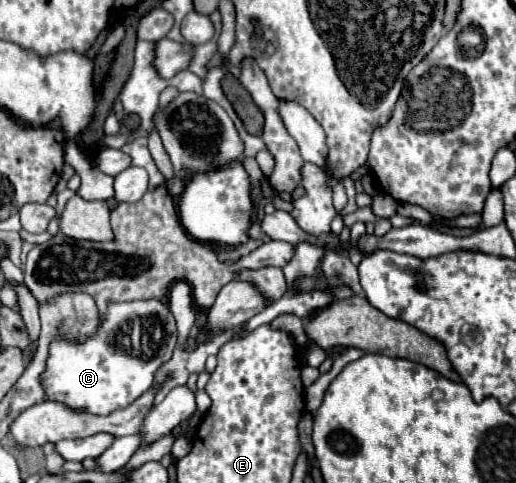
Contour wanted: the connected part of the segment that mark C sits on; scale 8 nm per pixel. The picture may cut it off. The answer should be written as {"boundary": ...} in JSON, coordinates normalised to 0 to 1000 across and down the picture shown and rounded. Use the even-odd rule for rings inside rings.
{"boundary":[[[266,621],[238,629],[211,629],[207,654],[192,654],[196,679],[184,696],[176,696],[165,712],[138,712],[126,700],[110,700],[99,708],[91,766],[83,774],[83,799],[91,812],[91,828],[110,828],[130,836],[134,845],[165,845],[176,857],[211,857],[223,845],[238,845],[285,812],[297,795],[300,766],[324,749],[343,716],[343,679],[339,658],[320,625],[308,621]],[[266,667],[266,720],[254,708],[254,692]]]}

